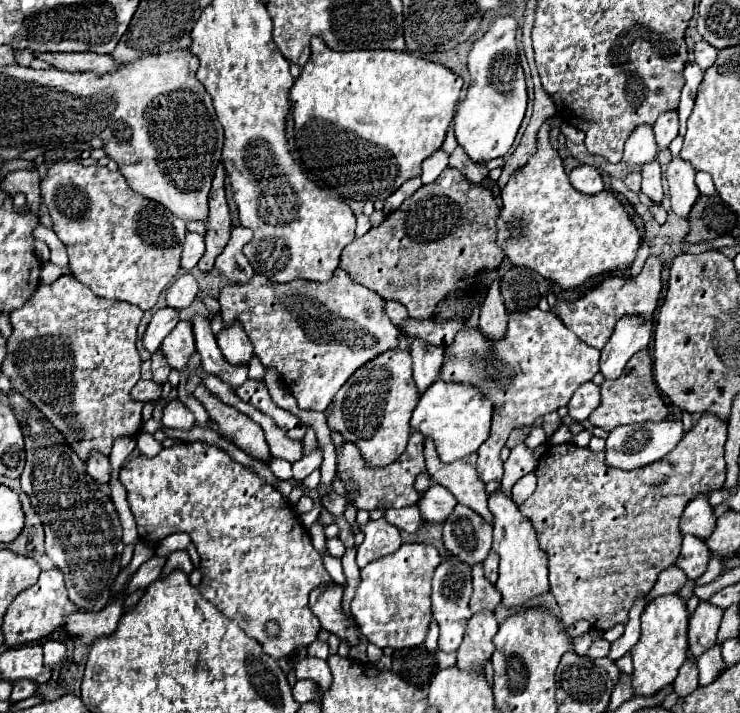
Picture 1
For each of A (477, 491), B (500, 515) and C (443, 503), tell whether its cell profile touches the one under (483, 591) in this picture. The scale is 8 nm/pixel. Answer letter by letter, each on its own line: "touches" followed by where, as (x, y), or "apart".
A: apart
B: touches (499, 592)
C: apart

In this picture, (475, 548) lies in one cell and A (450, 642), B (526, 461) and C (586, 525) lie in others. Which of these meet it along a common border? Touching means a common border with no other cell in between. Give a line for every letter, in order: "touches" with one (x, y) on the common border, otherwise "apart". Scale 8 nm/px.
A: touches (459, 558)
B: apart
C: apart

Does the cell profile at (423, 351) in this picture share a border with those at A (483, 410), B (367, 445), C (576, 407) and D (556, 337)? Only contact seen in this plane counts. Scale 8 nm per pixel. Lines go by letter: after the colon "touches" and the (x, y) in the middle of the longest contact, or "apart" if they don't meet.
A: touches (429, 386)
B: touches (412, 366)
C: apart
D: touches (441, 363)

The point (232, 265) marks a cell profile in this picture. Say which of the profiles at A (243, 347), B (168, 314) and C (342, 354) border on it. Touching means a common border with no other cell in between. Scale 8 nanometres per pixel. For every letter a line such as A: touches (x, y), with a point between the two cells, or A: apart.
A: apart
B: apart
C: touches (242, 283)

